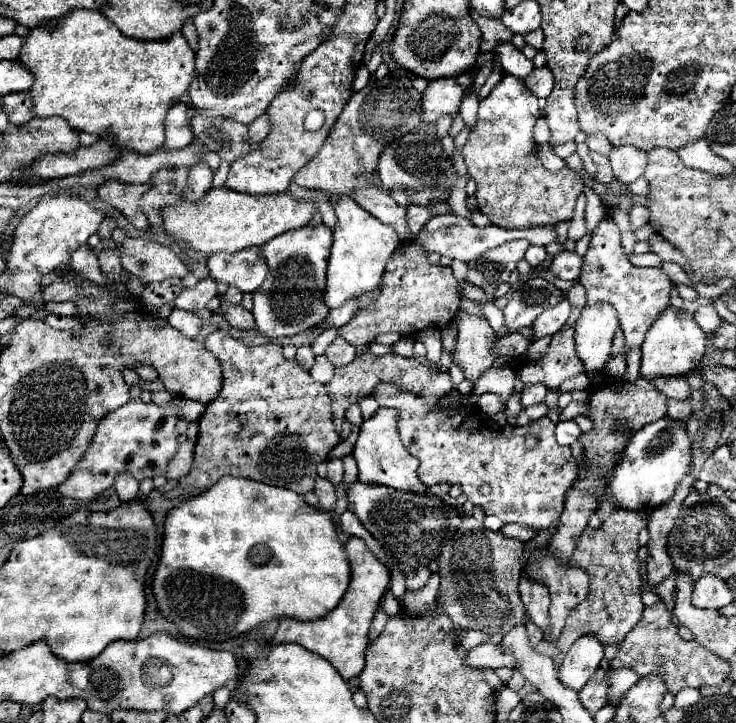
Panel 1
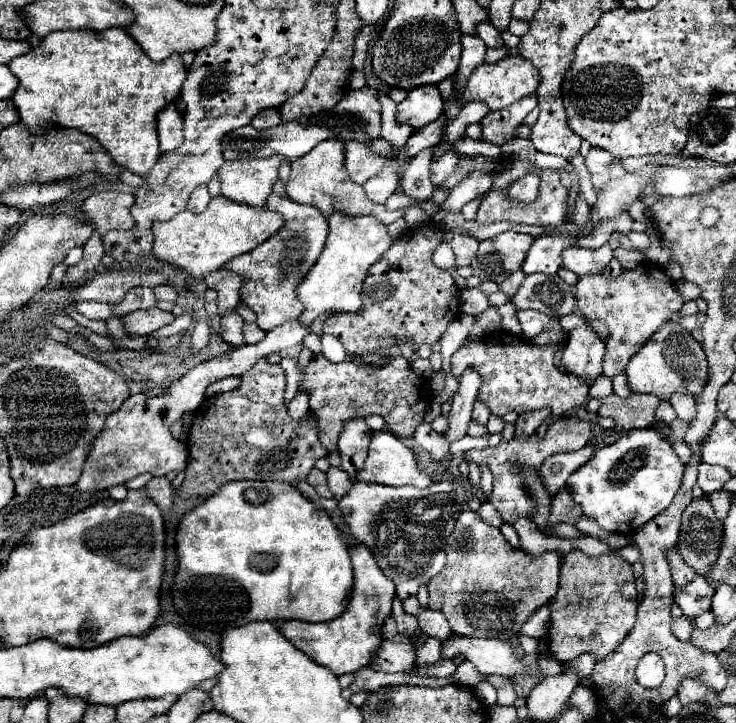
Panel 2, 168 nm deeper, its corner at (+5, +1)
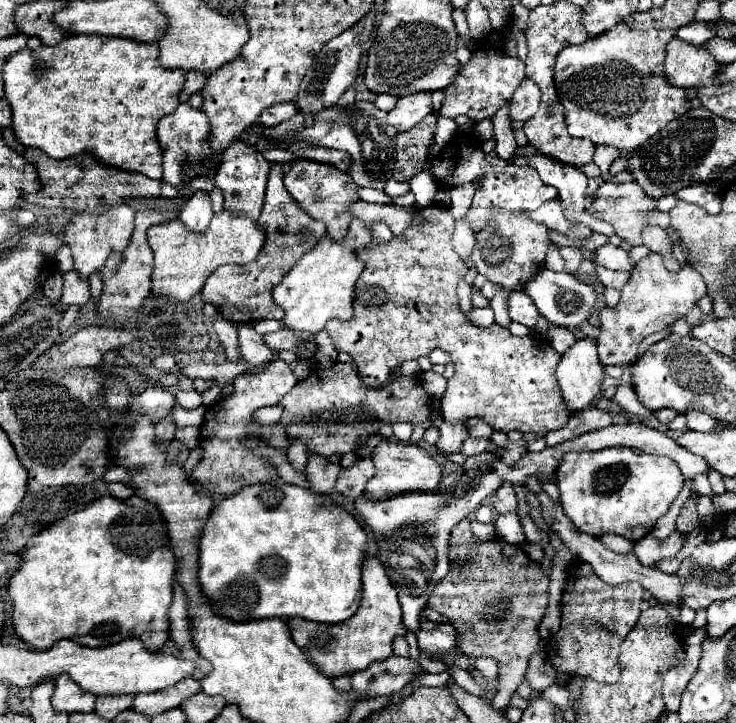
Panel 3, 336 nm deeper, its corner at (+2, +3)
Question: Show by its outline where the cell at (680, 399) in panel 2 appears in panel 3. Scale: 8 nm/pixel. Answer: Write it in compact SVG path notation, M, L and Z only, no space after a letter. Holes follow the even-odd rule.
M687 413L687 427L693 429L693 431L701 431L701 433L715 433L719 427L717 427L717 421L705 413Z

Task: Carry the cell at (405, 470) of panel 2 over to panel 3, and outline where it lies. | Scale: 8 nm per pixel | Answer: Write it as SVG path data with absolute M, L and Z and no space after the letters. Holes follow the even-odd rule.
M383 439L375 451L373 451L373 463L375 463L375 477L367 483L365 495L371 501L387 501L395 495L403 493L415 493L415 491L437 491L441 483L441 463L433 459L425 449L413 443L399 443L395 439Z

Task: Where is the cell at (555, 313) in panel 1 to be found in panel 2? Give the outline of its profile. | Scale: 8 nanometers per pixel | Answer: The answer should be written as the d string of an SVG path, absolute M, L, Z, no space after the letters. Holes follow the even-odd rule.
M518 311L516 313L518 319L520 319L520 325L522 325L522 333L526 335L526 339L534 339L544 327L548 327L550 323L558 323L560 317L556 315L546 315L546 313L540 313L540 311Z

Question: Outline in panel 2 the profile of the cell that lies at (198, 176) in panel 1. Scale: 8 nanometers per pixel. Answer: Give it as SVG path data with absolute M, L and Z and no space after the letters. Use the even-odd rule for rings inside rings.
M198 185L198 187L192 191L192 195L190 195L188 209L190 209L192 213L200 213L200 211L206 209L208 201L210 201L210 193L208 193L206 185Z

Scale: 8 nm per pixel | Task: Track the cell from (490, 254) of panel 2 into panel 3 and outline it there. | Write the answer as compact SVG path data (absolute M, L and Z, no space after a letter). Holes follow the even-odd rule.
M497 213L477 235L473 249L473 265L489 281L503 285L505 289L523 289L545 265L545 253L551 247L547 227L529 219L525 213Z

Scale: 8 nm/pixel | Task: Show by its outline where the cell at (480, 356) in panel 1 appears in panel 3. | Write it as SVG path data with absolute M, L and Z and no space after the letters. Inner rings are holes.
M443 422L439 427L439 431L441 431L441 437L435 443L439 455L449 457L453 453L459 453L463 441L467 439L467 427L465 427L465 423L453 423L452 425L449 422Z

